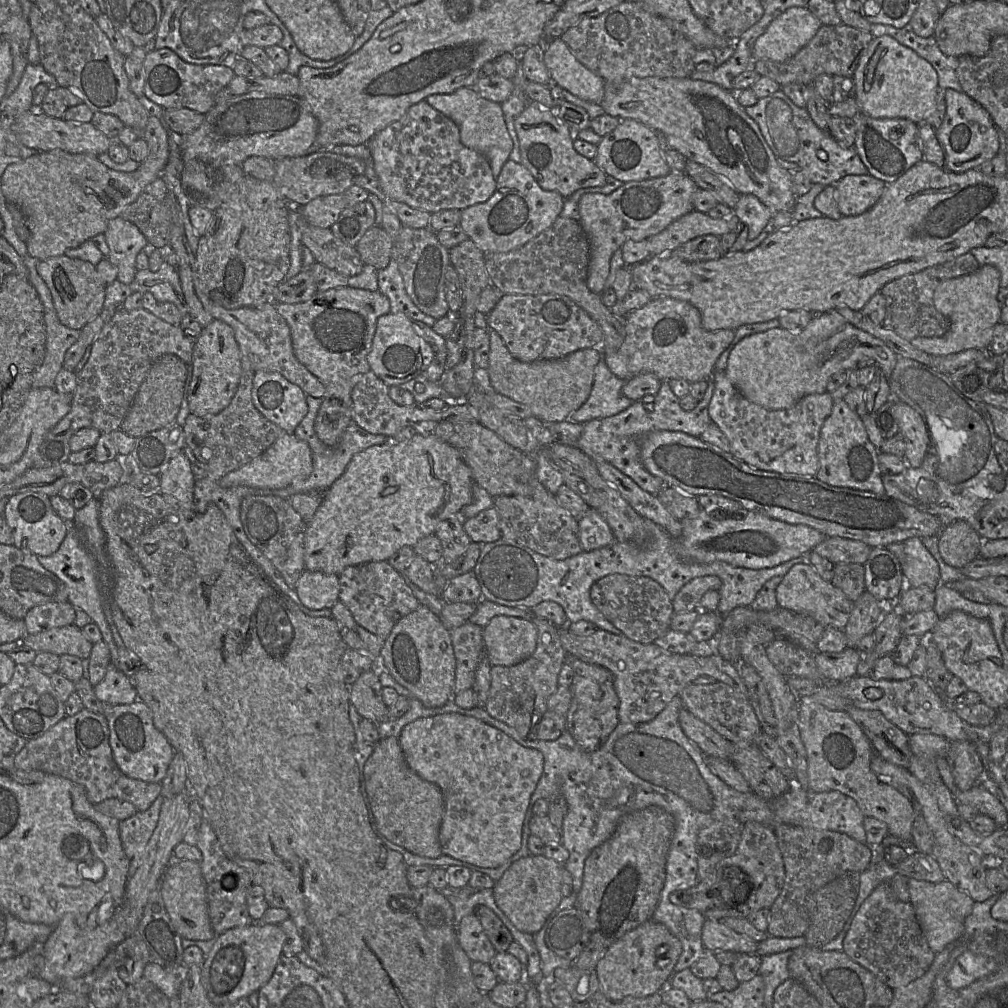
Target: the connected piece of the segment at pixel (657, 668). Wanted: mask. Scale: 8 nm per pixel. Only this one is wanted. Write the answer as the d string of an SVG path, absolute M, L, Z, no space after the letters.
M568 626L558 627L558 634L563 648L571 657L602 666L612 673L619 697L618 718L621 723L643 723L654 719L684 687L704 675L747 696L738 666L725 661L716 653L703 656L675 654L654 643L636 642L598 628L590 635L581 636L571 633Z

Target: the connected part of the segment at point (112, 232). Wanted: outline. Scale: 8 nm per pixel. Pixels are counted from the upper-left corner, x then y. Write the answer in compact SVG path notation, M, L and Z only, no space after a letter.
M121 215L109 221L103 235L109 247L105 258L117 268L117 279L131 284L137 272L137 255L149 244L147 238L136 225Z

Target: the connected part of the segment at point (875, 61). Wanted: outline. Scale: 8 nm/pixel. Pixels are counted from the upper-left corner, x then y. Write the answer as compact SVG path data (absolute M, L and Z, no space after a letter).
M889 35L873 38L860 57L852 78L859 112L873 118L905 118L915 123L925 122L924 118L936 105L939 91L936 70L915 51Z

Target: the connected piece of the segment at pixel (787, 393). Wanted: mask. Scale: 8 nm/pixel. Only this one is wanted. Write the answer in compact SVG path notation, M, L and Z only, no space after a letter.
M831 310L815 314L799 332L778 327L744 337L731 350L725 373L740 394L750 402L769 410L781 410L792 407L804 396L826 392L826 385L832 374L855 369L857 363L865 358L875 360L876 367L881 368L888 380L896 365L897 356L881 339L857 328L838 312Z

